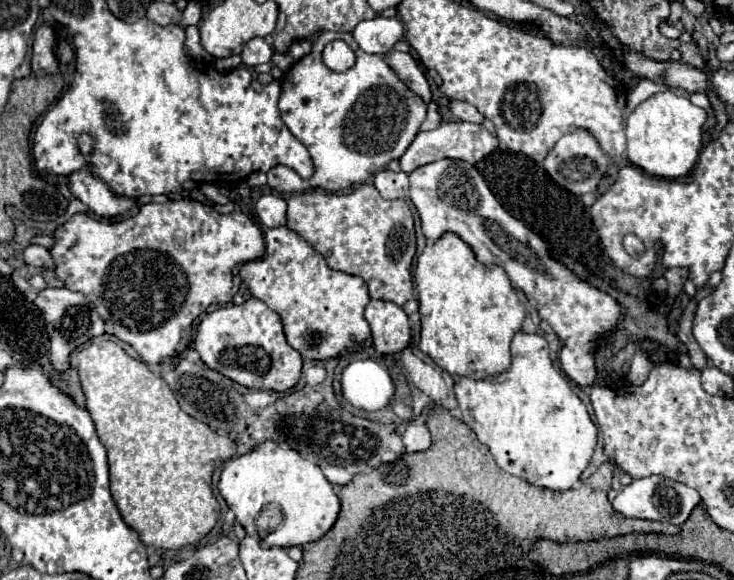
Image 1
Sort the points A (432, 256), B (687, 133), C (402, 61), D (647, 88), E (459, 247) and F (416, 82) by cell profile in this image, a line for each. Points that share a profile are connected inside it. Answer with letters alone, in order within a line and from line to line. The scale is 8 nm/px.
A E
B
C F
D

